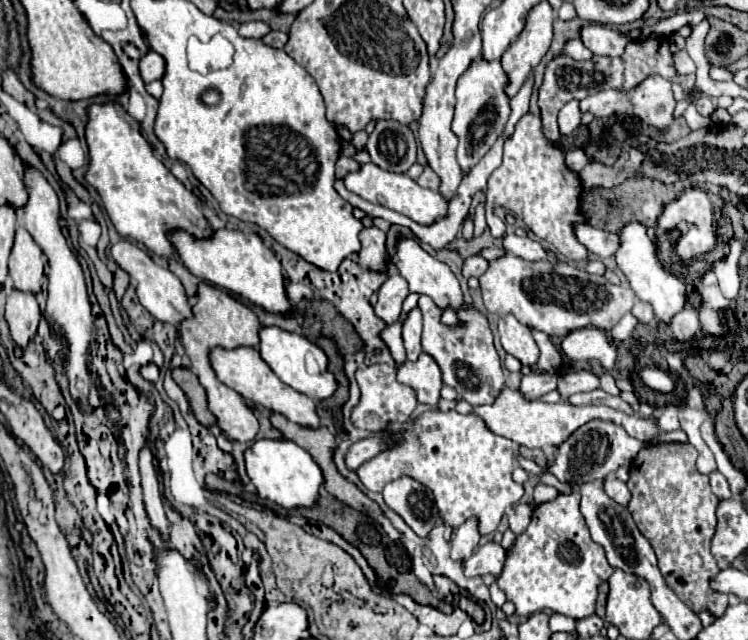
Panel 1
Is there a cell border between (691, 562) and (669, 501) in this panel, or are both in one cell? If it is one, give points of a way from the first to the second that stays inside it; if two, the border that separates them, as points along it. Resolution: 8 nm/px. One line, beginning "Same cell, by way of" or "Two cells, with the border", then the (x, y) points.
Same cell, by way of (685, 560)

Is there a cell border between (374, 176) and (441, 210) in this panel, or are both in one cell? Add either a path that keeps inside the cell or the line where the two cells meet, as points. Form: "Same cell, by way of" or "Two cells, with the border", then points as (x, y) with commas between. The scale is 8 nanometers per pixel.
Same cell, by way of (398, 197)

